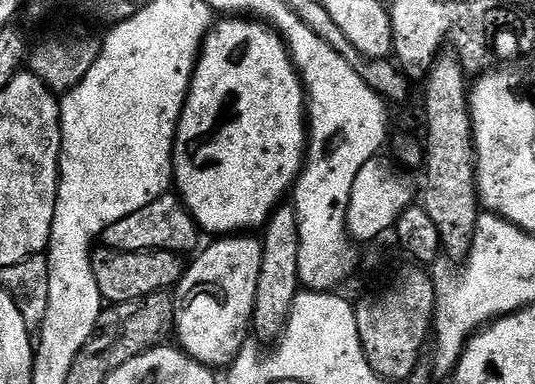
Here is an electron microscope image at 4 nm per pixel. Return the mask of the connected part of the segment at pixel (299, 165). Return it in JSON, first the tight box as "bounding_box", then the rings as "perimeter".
{"bounding_box":[173,17,307,237],"perimeter":[[[223,17],[212,26],[208,31],[206,39],[203,40],[203,49],[199,53],[199,62],[195,64],[195,75],[191,79],[191,88],[187,94],[187,104],[183,107],[183,112],[179,118],[179,128],[175,134],[175,165],[173,168],[173,183],[177,188],[177,194],[180,199],[183,200],[183,204],[190,209],[191,215],[194,217],[196,223],[204,232],[212,231],[212,236],[215,237],[227,237],[232,233],[251,233],[256,229],[262,228],[266,224],[267,220],[271,218],[271,214],[274,213],[275,208],[280,206],[284,202],[283,194],[290,192],[295,186],[295,180],[299,178],[299,172],[304,167],[304,156],[307,149],[307,92],[303,89],[303,78],[299,76],[299,71],[295,67],[295,62],[291,60],[291,54],[287,52],[287,47],[283,43],[283,39],[279,36],[278,31],[272,29],[268,24],[262,21],[256,21],[251,17]]]}

